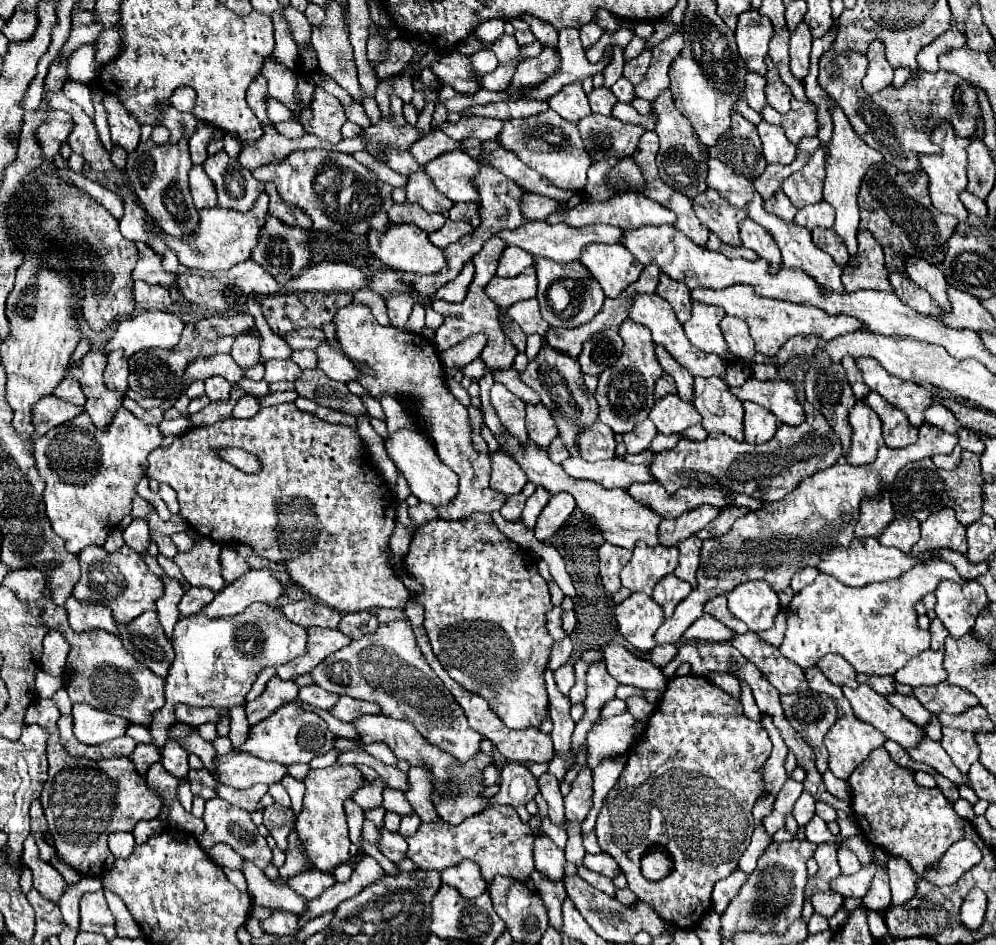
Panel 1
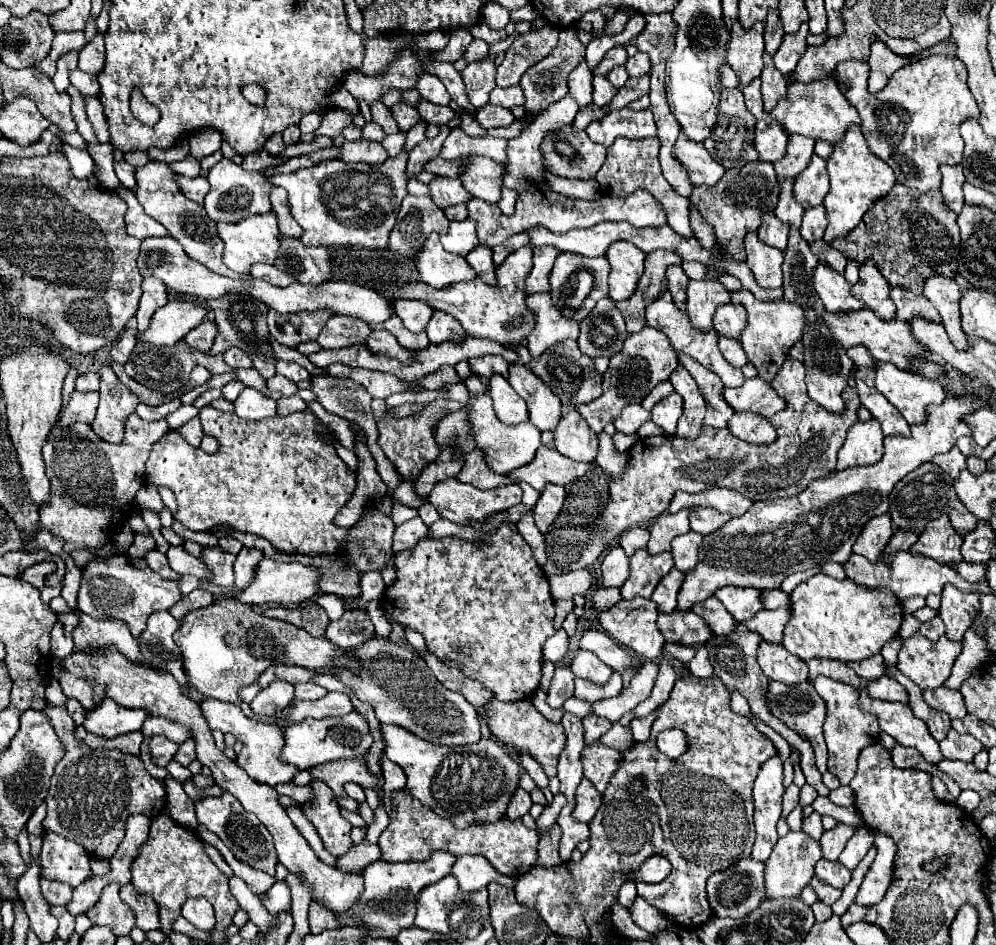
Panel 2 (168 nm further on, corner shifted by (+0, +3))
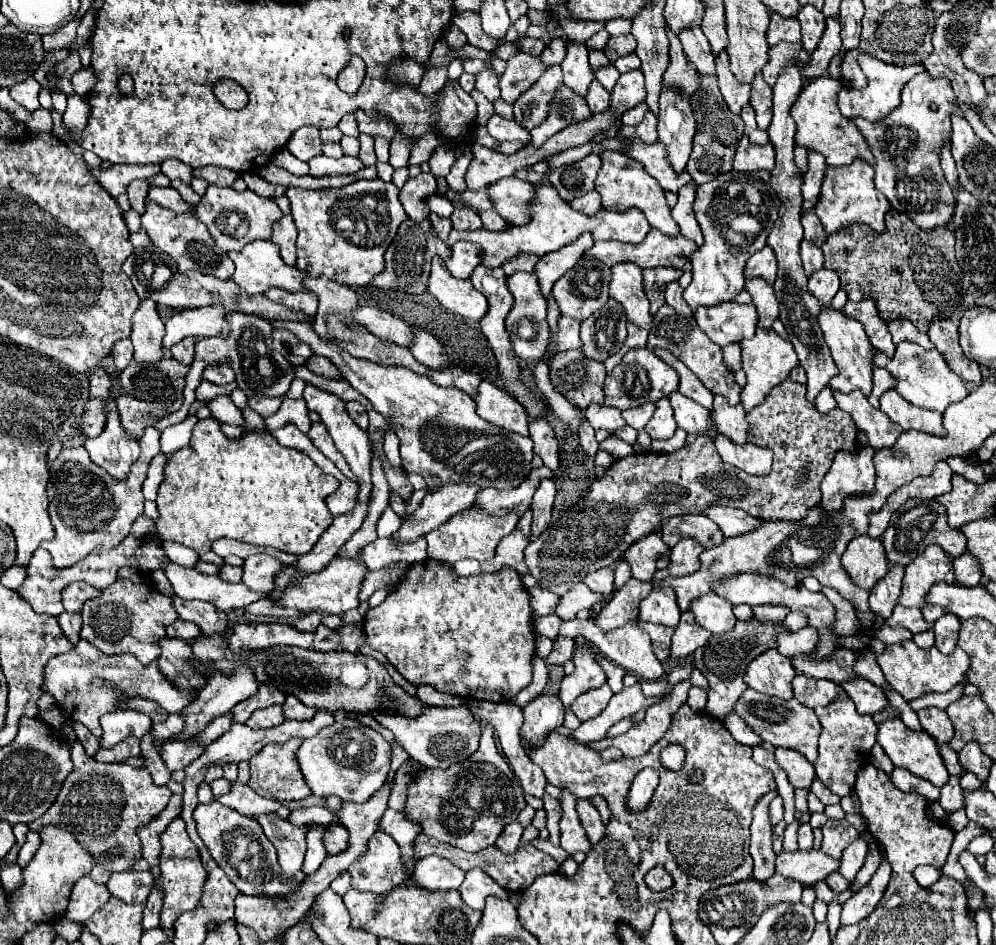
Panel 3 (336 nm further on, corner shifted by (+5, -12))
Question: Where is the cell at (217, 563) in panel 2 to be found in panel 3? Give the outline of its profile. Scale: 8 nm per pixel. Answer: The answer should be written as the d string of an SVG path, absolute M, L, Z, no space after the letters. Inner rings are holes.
M223 565L223 567L221 567L219 577L221 577L221 579L225 579L225 581L231 581L231 583L239 583L239 581L241 581L241 567Z

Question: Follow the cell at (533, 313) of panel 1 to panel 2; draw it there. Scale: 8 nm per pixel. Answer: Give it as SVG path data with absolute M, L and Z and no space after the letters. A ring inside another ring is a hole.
M548 292L526 296L526 306L536 318L536 324L528 334L528 350L532 356L540 356L546 348L560 344L566 338L578 338L578 322L564 318L552 304Z

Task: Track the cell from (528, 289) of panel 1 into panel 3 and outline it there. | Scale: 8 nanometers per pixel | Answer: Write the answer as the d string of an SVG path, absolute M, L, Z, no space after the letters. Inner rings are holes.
M583 233L579 239L575 239L575 243L569 243L567 247L561 247L559 251L553 251L553 253L547 253L545 257L539 259L537 267L535 267L535 273L537 273L537 279L539 279L539 287L541 287L541 293L545 297L549 297L551 289L553 289L553 283L565 275L581 257L583 253L593 247L593 237L589 233Z

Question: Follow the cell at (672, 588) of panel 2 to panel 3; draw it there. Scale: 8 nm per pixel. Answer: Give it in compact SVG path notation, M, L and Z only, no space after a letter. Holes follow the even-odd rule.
M671 587L653 589L647 595L647 599L641 601L641 607L639 607L641 621L665 625L665 627L677 627L679 615L681 615L681 609L677 607L677 599Z

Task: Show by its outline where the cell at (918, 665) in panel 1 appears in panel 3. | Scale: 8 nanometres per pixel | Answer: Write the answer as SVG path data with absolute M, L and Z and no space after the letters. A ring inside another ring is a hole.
M901 641L895 645L887 645L885 651L877 657L877 665L881 667L887 683L897 693L901 693L905 701L911 701L929 691L945 693L957 683L963 683L967 679L969 655L961 647L957 647L951 655L943 655L941 651L937 651L937 647L919 649L913 641Z

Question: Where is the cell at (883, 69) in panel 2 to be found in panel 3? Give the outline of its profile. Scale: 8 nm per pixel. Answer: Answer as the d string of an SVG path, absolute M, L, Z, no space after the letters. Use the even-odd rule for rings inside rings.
M865 53L859 55L859 67L863 69L869 85L867 85L865 89L847 89L847 87L843 87L843 89L839 91L839 101L837 101L837 103L839 103L839 109L841 109L841 113L843 113L845 117L849 117L849 119L863 117L863 119L873 121L873 123L885 119L885 117L901 103L901 99L899 99L901 87L903 87L909 79L913 79L913 75L925 71L923 65L897 67L897 65L889 65L889 63L885 63L885 61L877 59L877 57L865 55Z

